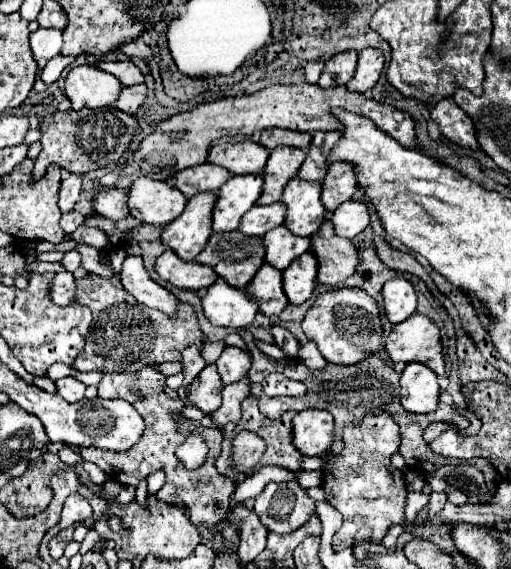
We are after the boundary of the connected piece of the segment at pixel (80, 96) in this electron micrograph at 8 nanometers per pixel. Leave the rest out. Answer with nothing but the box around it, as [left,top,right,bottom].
[64,65,120,111]

